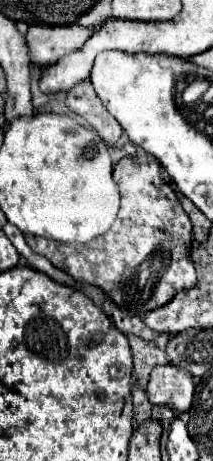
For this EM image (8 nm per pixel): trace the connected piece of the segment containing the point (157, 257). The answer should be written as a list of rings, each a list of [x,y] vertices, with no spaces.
[[[143,155],[141,159],[123,157],[113,167],[113,179],[121,193],[117,219],[111,231],[93,241],[93,247],[79,251],[79,261],[77,251],[61,249],[53,241],[33,239],[33,235],[25,235],[25,241],[67,273],[71,273],[71,267],[79,267],[77,273],[71,273],[75,281],[103,289],[119,307],[139,315],[165,305],[177,291],[191,289],[197,283],[195,267],[189,259],[191,221],[153,155]]]

